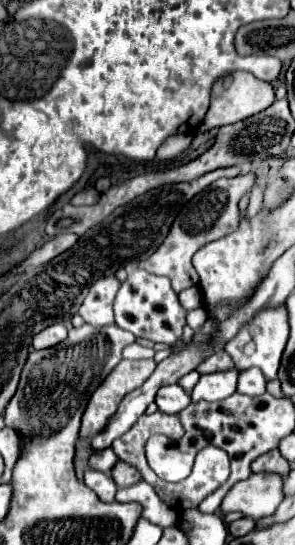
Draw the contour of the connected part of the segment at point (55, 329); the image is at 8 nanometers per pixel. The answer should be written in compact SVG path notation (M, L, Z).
M52 324L48 328L44 328L40 334L36 334L32 346L36 350L42 350L42 348L50 348L50 346L56 346L58 342L62 342L66 338L66 328L64 324Z

